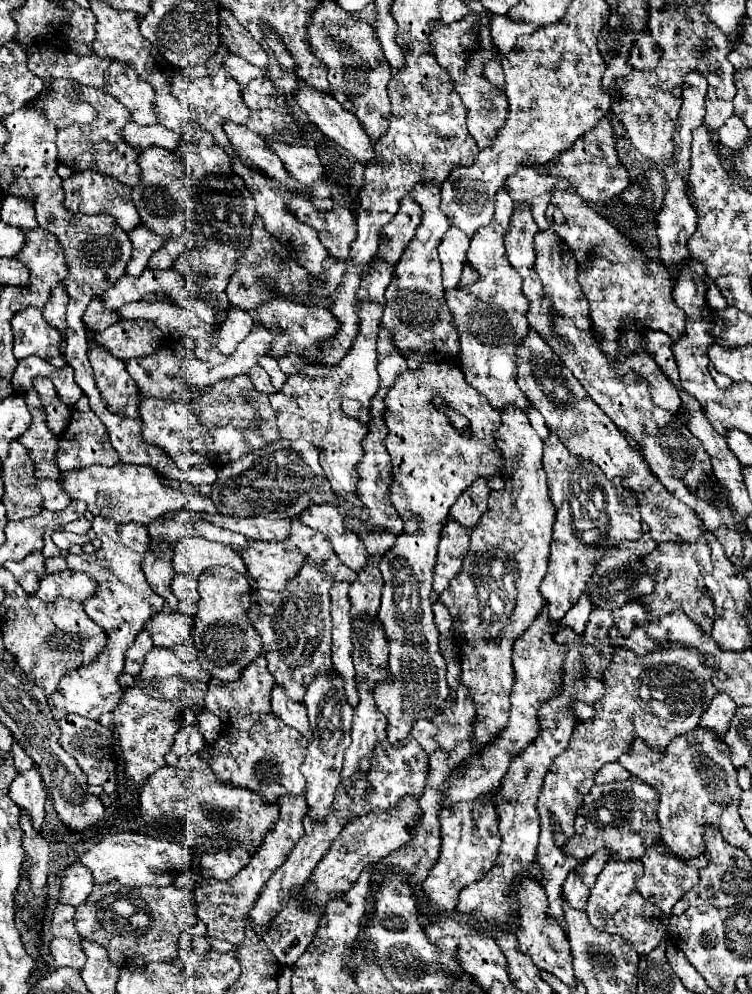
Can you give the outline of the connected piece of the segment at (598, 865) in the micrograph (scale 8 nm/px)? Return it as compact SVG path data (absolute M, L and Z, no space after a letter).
M599 849L597 853L593 853L593 857L589 857L583 865L579 865L579 867L577 867L577 871L581 873L581 879L585 881L585 885L589 885L589 887L591 887L591 885L595 883L597 875L601 873L603 865L605 865L609 859L611 859L609 849Z

